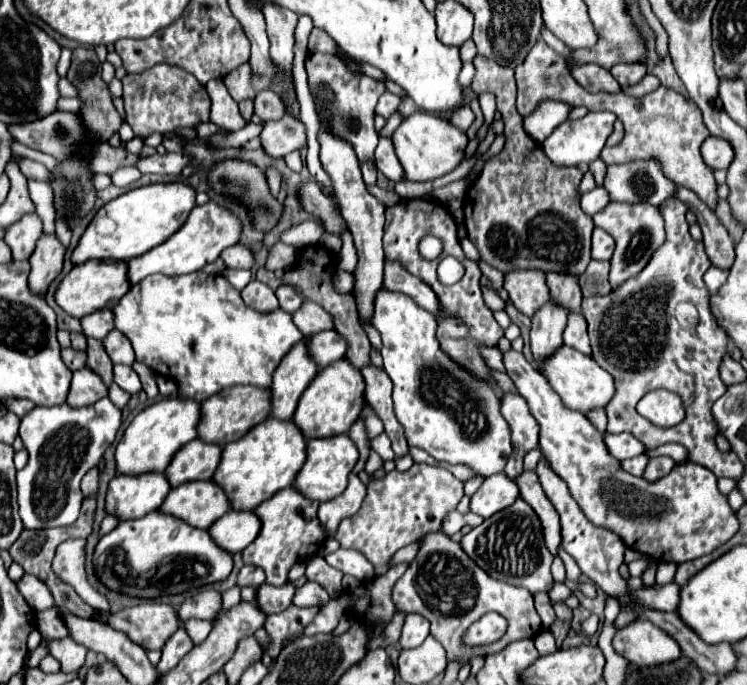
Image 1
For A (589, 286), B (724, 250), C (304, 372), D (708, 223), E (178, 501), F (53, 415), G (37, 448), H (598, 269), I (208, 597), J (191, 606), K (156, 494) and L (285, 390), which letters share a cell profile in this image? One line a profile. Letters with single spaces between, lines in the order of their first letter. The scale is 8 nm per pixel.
A H
B D
C L
E
F G
I J
K

